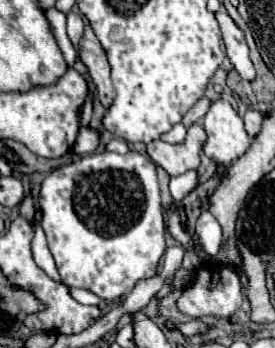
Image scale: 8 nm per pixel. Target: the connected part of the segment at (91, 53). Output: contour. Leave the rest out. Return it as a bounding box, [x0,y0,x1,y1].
[77,24,115,108]

